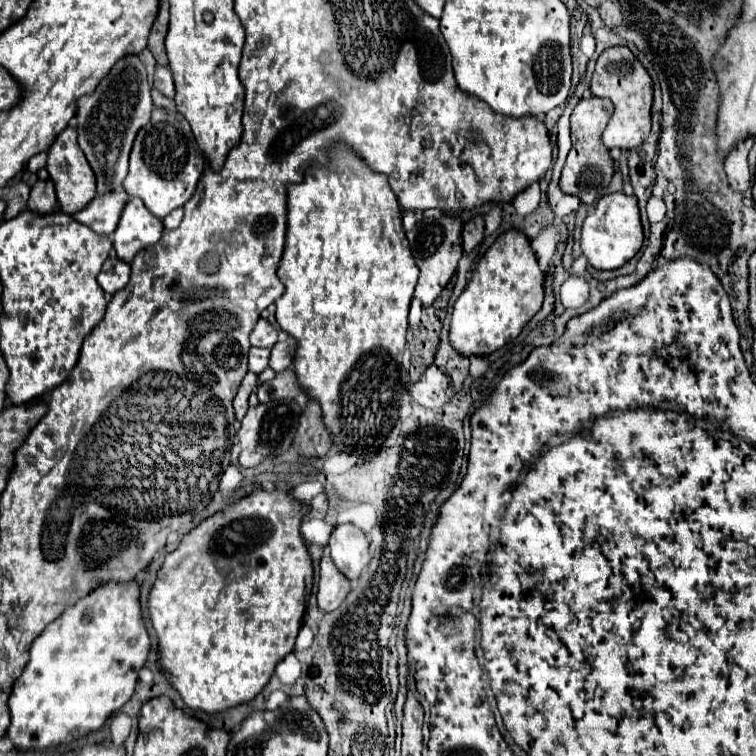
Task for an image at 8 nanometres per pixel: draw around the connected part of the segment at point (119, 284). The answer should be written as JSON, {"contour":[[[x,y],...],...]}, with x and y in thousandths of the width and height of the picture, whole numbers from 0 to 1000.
{"contour":[[[142,341],[128,365],[128,373],[142,389],[152,389],[171,373],[171,349],[160,347],[157,341]]]}

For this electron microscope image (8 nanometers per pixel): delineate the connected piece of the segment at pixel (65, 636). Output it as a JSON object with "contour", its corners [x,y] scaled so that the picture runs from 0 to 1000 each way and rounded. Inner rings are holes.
{"contour":[[[179,767],[165,772],[139,772],[107,791],[99,802],[86,807],[81,817],[67,823],[41,852],[41,870],[12,921],[15,958],[9,963],[9,976],[17,981],[17,989],[25,995],[65,992],[75,984],[91,984],[128,968],[139,952],[157,942],[173,923],[181,905],[181,889],[189,884],[194,865],[197,841],[187,820],[184,772]]]}

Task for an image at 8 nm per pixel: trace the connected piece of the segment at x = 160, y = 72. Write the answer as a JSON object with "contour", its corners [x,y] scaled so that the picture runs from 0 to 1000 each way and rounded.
{"contour":[[[208,85],[208,90],[205,90],[205,116],[210,119],[210,122],[216,122],[218,127],[224,127],[224,130],[229,130],[231,127],[231,111],[229,111],[229,101],[226,101],[226,93],[224,93],[224,87],[213,87],[213,85]]]}

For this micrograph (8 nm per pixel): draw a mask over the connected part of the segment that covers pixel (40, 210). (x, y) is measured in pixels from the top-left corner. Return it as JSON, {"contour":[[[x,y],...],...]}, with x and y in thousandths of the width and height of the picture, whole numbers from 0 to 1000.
{"contour":[[[49,238],[41,249],[36,278],[49,280],[49,283],[67,283],[75,278],[75,262],[73,262],[73,249],[70,238]]]}

